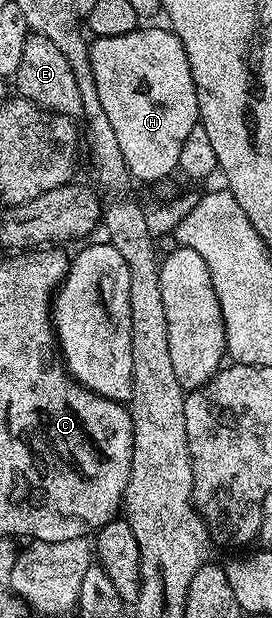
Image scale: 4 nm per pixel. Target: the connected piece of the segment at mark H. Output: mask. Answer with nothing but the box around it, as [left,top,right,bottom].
[89,27,200,180]

